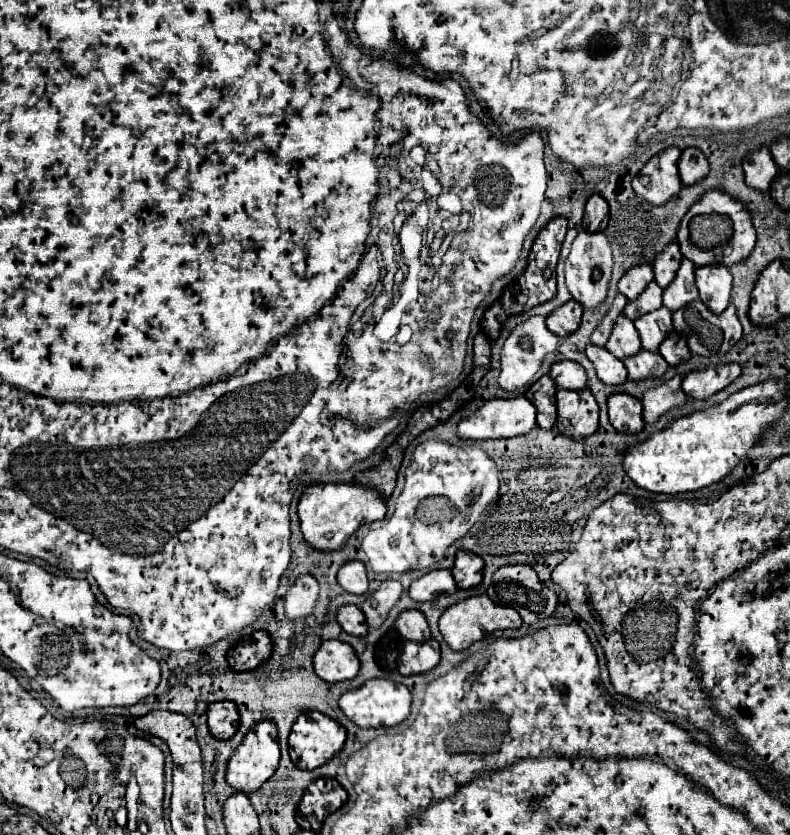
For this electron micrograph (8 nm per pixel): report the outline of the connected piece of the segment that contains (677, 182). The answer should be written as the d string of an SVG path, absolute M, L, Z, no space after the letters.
M667 147L659 151L655 157L651 157L641 173L649 175L649 185L643 185L639 177L633 179L633 189L639 197L653 205L663 205L667 199L671 199L681 189L681 177L677 173L677 159L681 155L679 147Z

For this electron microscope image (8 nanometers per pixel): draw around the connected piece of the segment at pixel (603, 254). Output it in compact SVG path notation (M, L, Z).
M581 229L579 235L575 237L575 241L571 245L571 253L565 261L565 281L567 281L567 289L571 291L573 299L579 301L587 309L597 307L607 295L607 283L611 279L611 267L613 267L611 245L609 245L605 233L603 231L589 233L589 231Z

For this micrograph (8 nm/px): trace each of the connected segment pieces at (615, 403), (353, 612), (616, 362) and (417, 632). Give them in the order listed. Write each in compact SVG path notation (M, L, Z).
M613 393L607 399L609 419L621 433L639 433L645 425L641 401L629 393Z
M345 605L337 611L337 623L351 635L363 637L367 633L367 623L363 621L363 613L355 605Z
M587 345L585 349L589 361L595 365L597 369L597 377L603 381L603 383L609 383L609 385L619 385L623 381L627 381L627 369L623 365L621 359L617 359L615 355L611 355L605 347L599 347L599 345Z
M417 609L401 611L395 621L395 629L399 629L399 635L407 641L425 641L427 637L431 637L427 619Z

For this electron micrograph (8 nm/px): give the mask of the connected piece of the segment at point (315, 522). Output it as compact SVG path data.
M317 483L309 485L299 499L299 519L305 541L319 551L339 549L361 525L385 517L385 499L379 491L357 483Z

